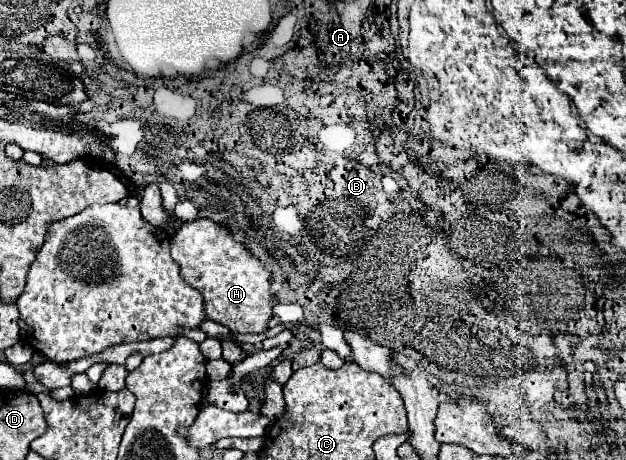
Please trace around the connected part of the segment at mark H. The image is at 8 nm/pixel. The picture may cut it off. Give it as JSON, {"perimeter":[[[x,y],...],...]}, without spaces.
{"perimeter":[[[201,218],[195,222],[185,222],[181,230],[171,236],[171,256],[181,268],[181,278],[191,288],[203,294],[203,308],[209,320],[223,324],[231,332],[239,334],[263,334],[271,328],[275,294],[271,290],[271,270],[267,270],[259,258],[255,258],[241,242],[237,242],[231,232],[221,232],[221,224],[211,218]]]}

